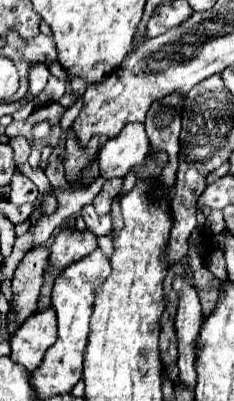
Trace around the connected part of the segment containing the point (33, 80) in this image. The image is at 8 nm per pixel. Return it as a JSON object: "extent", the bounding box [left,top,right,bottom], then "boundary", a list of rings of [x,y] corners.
{"extent":[24,65,50,101],"boundary":[[[34,65],[28,75],[28,93],[24,95],[24,99],[32,101],[46,87],[48,77],[50,77],[50,71],[46,65]]]}

